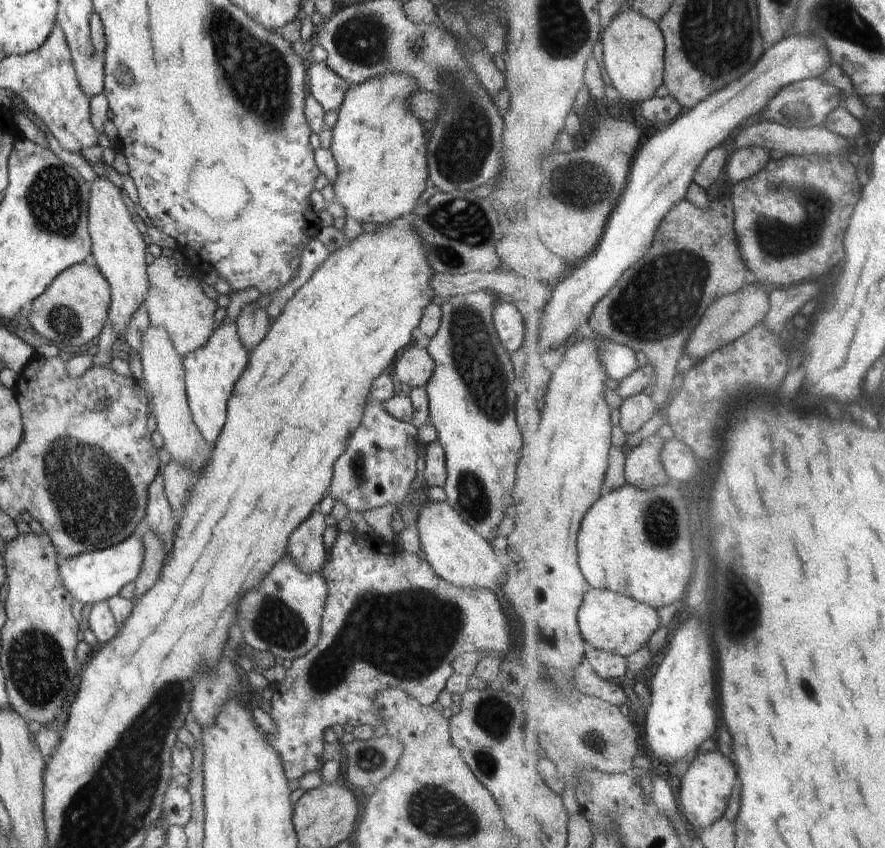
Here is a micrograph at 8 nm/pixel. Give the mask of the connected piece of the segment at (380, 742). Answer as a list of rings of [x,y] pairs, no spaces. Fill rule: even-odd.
[[[375,736],[369,740],[356,740],[344,746],[346,748],[346,780],[354,788],[376,787],[384,778],[392,774],[404,750],[402,742],[392,736]]]

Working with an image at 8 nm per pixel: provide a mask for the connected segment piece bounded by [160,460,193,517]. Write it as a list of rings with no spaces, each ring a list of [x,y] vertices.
[[[174,460],[166,464],[160,472],[168,503],[178,517],[184,506],[184,501],[189,495],[189,488],[193,481],[192,474],[186,466],[182,466]]]

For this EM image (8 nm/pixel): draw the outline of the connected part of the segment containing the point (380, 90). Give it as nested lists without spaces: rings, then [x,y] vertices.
[[[380,74],[362,84],[350,86],[346,92],[338,118],[333,127],[332,146],[330,153],[338,164],[338,178],[334,180],[335,200],[344,206],[345,218],[354,218],[356,222],[374,224],[374,226],[389,226],[396,218],[409,217],[410,210],[418,204],[420,194],[428,186],[429,175],[426,154],[428,152],[428,135],[424,120],[418,120],[408,108],[409,94],[420,92],[416,82],[406,74]]]

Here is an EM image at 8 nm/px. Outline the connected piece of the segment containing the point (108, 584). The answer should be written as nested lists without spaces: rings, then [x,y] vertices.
[[[132,536],[111,548],[86,552],[74,558],[61,558],[58,572],[64,586],[74,598],[83,604],[94,605],[119,595],[128,584],[135,584],[142,570],[142,556],[144,556],[144,544],[140,538]]]

